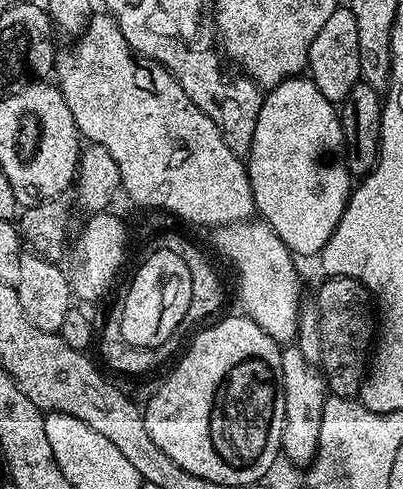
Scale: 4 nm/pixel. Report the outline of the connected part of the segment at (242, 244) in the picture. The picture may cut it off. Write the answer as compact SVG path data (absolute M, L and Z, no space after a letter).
M260 218L241 220L238 224L223 224L216 232L218 250L237 267L237 292L245 307L242 308L244 315L277 341L296 341L303 297L294 253L277 237L273 227Z

